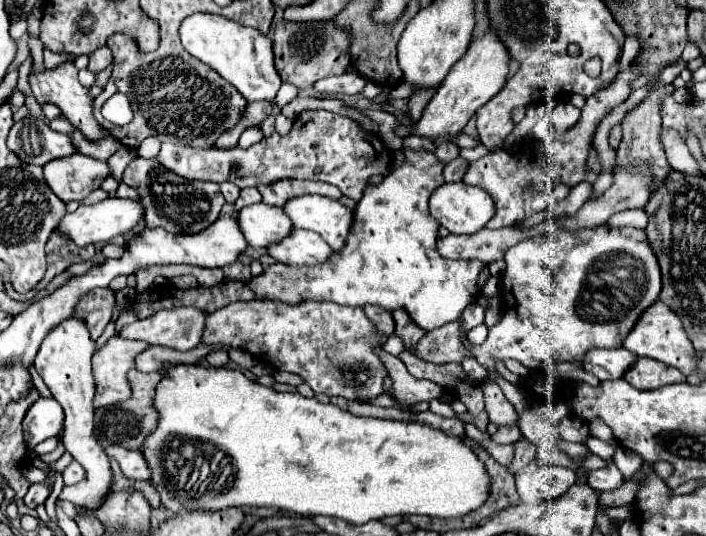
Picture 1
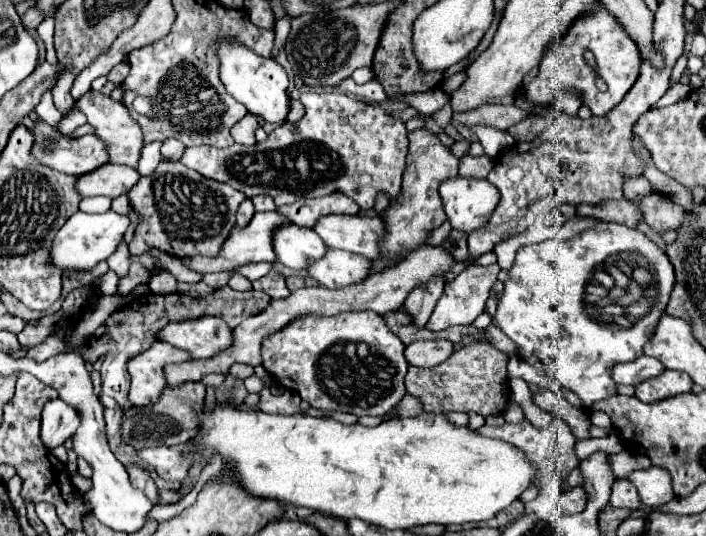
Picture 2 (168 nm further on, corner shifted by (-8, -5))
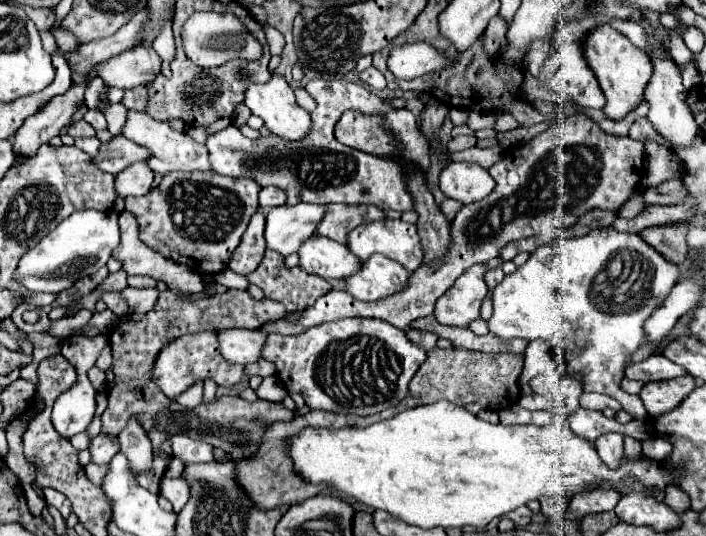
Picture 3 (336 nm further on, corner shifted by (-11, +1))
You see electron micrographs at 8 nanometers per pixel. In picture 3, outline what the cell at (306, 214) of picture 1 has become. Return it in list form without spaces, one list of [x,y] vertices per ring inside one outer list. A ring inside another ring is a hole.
[[[375,220],[375,222],[363,222],[359,226],[355,226],[353,230],[349,230],[347,234],[347,248],[359,256],[361,260],[365,260],[371,254],[383,254],[395,262],[399,262],[403,268],[407,268],[409,272],[415,272],[421,266],[423,260],[423,250],[421,250],[421,242],[419,242],[419,234],[417,234],[417,226],[415,224],[407,224],[403,220]]]

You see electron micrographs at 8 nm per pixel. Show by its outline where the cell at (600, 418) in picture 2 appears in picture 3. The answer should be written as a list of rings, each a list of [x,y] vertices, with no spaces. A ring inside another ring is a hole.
[[[583,394],[581,396],[581,408],[589,408],[589,410],[599,410],[603,412],[605,408],[613,408],[614,411],[618,412],[622,410],[621,404],[609,396],[603,396],[603,394]]]

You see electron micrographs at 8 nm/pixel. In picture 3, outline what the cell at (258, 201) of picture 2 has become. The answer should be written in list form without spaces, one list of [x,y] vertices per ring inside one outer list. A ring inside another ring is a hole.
[[[265,186],[259,192],[259,204],[265,210],[269,210],[273,206],[279,206],[279,204],[285,204],[285,200],[287,200],[285,198],[285,192],[281,188],[275,188],[275,186]]]

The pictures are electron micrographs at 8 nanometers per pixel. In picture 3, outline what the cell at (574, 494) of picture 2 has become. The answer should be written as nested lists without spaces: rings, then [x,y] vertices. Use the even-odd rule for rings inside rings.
[[[617,490],[579,492],[579,494],[575,494],[571,498],[567,514],[571,518],[583,518],[585,514],[591,514],[591,512],[607,512],[607,510],[613,510],[617,502],[619,502],[619,492]]]

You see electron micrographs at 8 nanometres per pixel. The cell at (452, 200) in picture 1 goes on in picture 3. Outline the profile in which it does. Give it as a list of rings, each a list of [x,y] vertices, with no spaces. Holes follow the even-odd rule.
[[[467,162],[447,164],[439,176],[439,184],[447,198],[459,200],[463,204],[479,202],[495,188],[495,180],[485,168]]]

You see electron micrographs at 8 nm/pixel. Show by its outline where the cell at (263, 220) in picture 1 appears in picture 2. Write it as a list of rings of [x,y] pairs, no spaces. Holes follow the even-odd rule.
[[[290,224],[274,234],[274,250],[284,266],[304,272],[316,258],[326,254],[326,244],[314,230]]]

